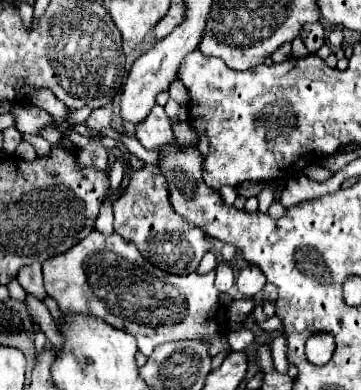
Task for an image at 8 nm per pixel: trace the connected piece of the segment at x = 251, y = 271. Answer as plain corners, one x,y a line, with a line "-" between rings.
246,265
240,271
240,275
236,277
236,287
244,295
256,295
256,293
260,293
264,289
264,285
266,285
264,273
254,265

